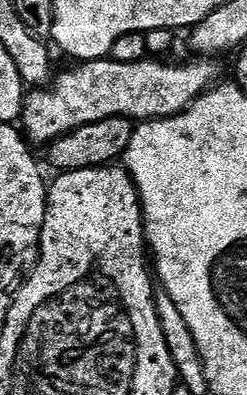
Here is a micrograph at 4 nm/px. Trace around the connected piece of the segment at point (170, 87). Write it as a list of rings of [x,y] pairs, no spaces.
[[[111,58],[85,59],[77,63],[80,65],[73,72],[64,72],[61,76],[59,73],[47,86],[32,88],[25,95],[19,118],[23,135],[33,145],[47,146],[78,126],[102,122],[106,118],[127,116],[133,122],[143,122],[176,116],[208,89],[215,88],[221,79],[215,59],[189,59],[185,64],[164,64],[168,62],[156,58],[129,64]]]

